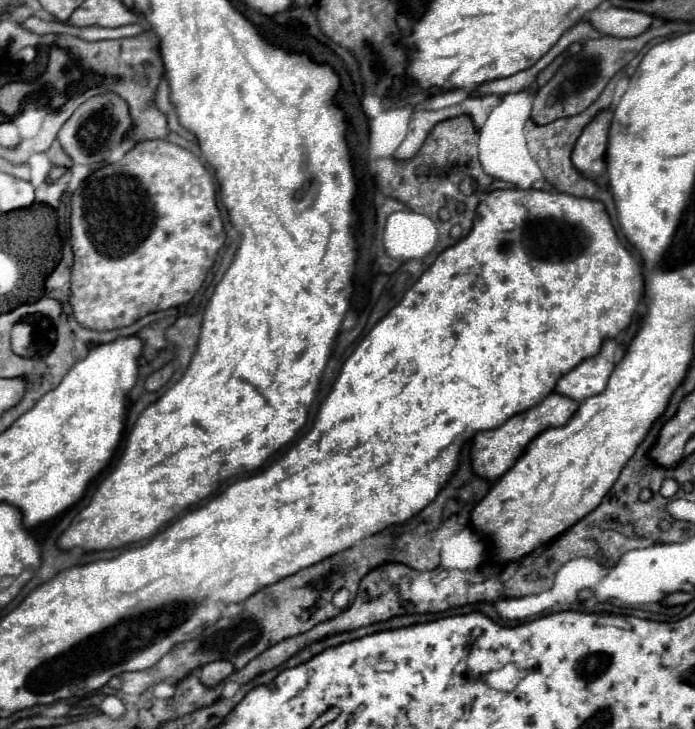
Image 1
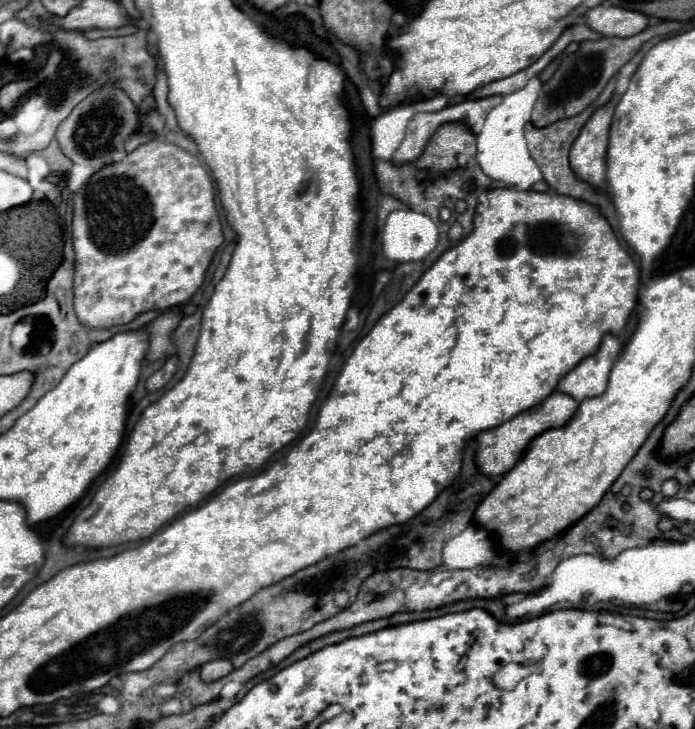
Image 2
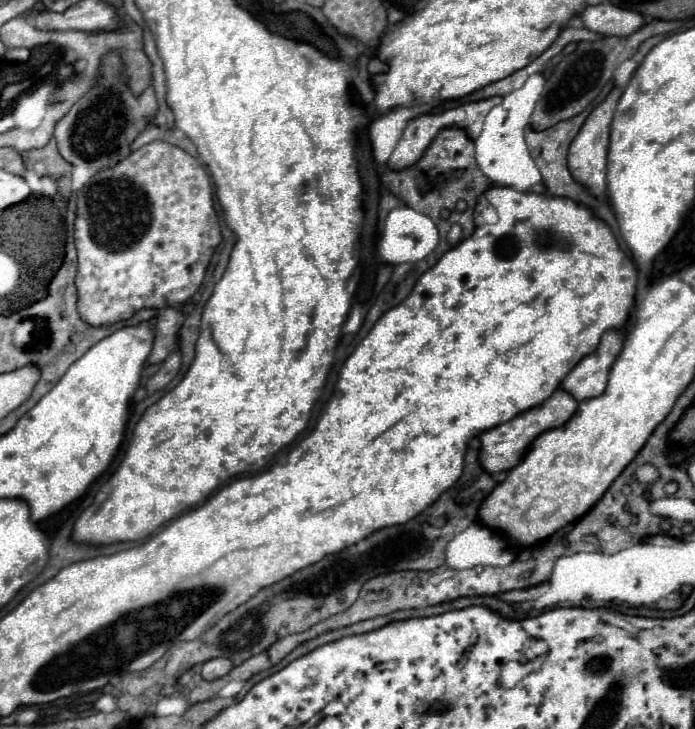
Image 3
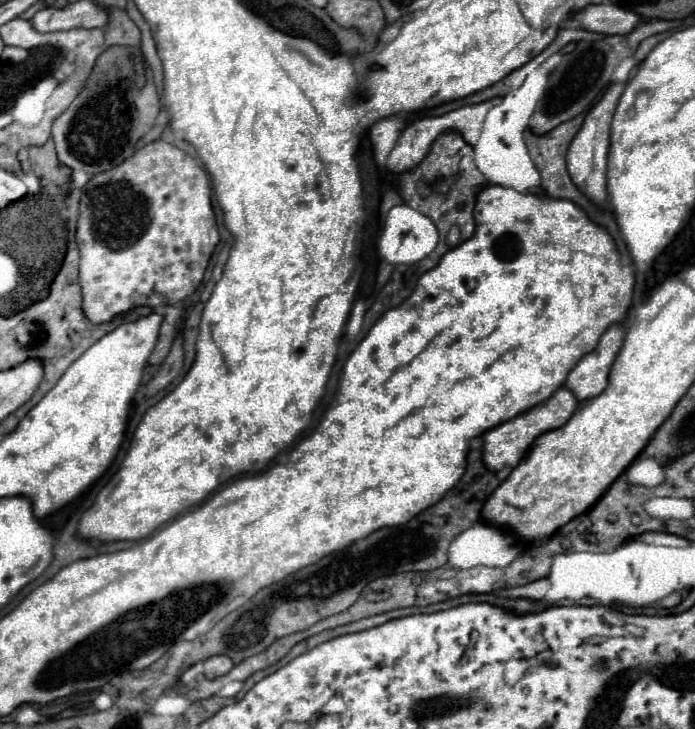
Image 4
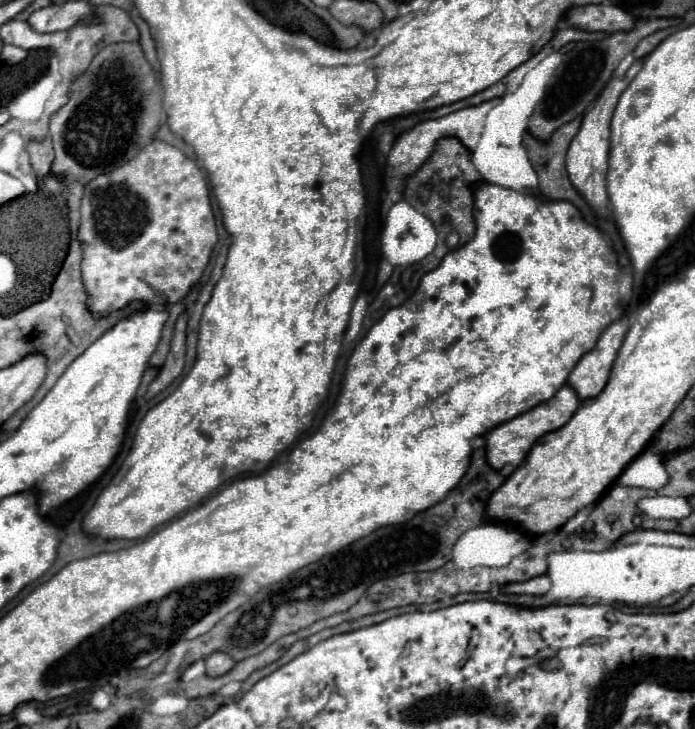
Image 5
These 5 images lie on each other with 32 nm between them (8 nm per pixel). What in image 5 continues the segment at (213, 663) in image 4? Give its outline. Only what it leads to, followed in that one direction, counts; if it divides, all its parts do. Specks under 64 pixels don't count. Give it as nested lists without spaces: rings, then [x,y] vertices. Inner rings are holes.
[[[220,650],[212,652],[204,662],[206,662],[206,674],[208,676],[222,676],[228,670],[232,670],[232,666],[234,666],[232,656],[228,656],[226,652],[220,652]]]

